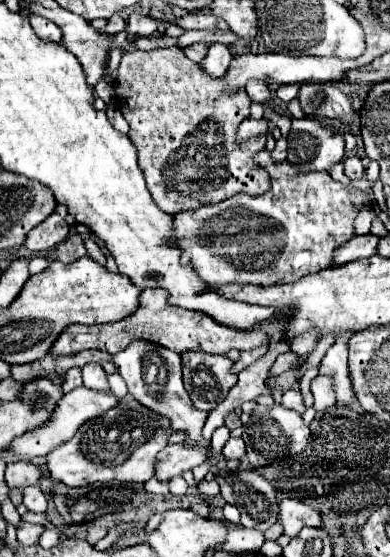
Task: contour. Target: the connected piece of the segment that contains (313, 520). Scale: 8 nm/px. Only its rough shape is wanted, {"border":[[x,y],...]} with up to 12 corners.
{"border":[[279,502],[279,524],[293,538],[305,526],[321,526],[311,506]]}

